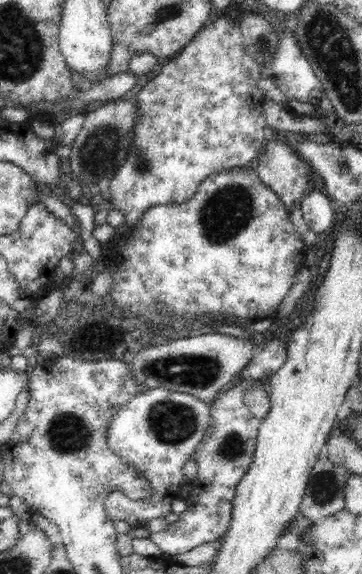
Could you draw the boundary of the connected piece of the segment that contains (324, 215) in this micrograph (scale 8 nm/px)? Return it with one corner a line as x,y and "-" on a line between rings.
313,191
301,200
302,216
317,235
329,232
334,222
332,202
326,194

